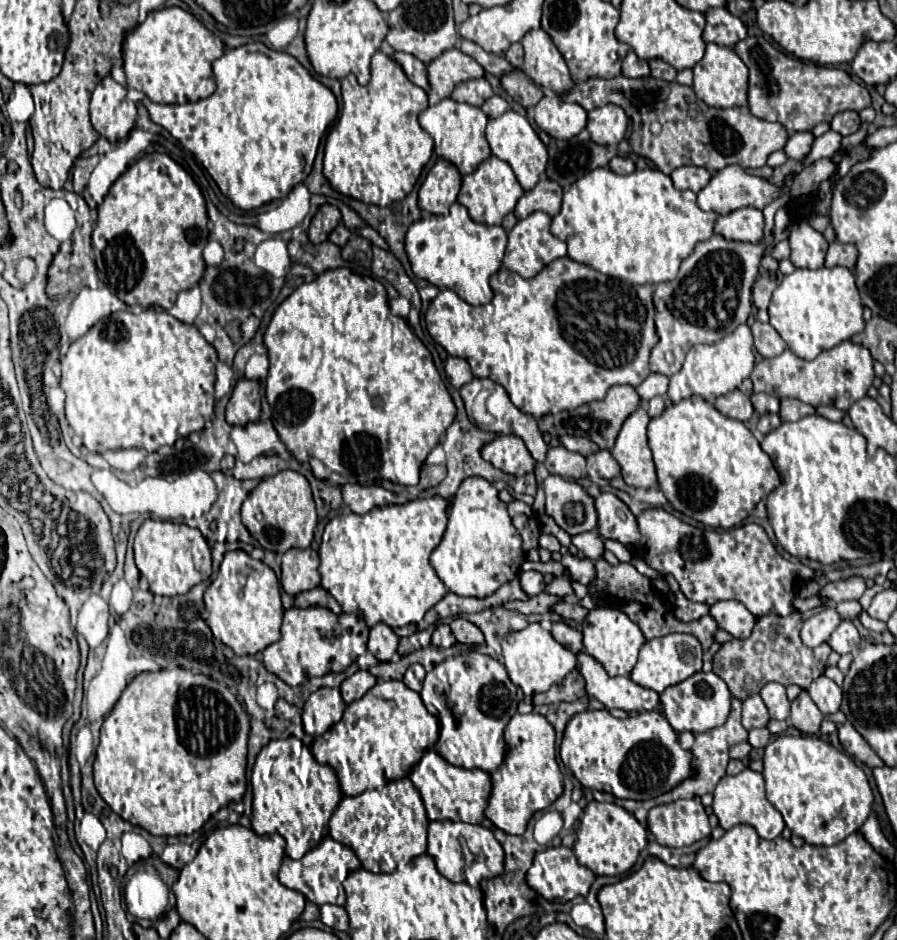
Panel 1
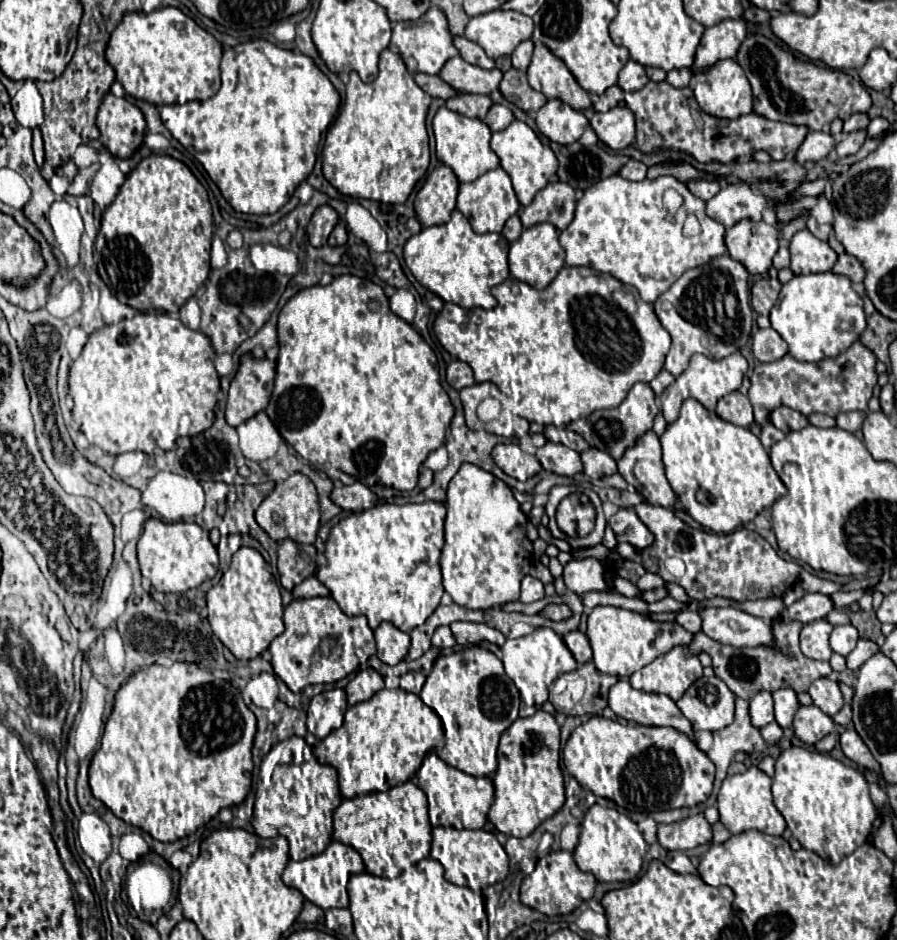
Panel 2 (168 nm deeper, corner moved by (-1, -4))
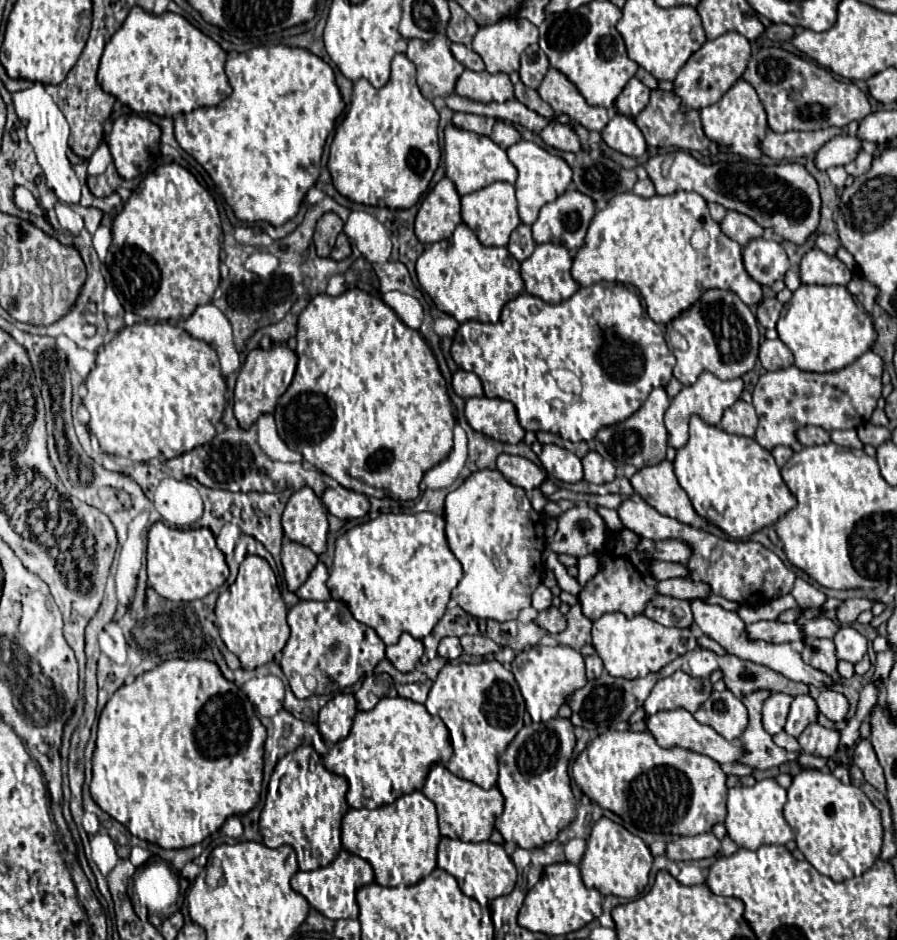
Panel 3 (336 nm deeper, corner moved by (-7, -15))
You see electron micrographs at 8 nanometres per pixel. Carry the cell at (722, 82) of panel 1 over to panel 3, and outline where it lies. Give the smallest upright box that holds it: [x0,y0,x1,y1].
[701,79,769,161]

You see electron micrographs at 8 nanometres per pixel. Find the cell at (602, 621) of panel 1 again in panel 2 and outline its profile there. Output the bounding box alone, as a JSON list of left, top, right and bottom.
[587,606,691,678]

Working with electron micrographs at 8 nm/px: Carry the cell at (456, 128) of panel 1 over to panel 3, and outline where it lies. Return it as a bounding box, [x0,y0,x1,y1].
[445,123,517,195]

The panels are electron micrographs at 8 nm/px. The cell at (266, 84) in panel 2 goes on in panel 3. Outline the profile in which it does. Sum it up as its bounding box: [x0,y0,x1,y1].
[175,45,343,227]

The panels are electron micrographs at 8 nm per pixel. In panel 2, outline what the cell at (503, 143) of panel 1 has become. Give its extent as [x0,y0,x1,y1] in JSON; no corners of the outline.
[491,120,559,206]

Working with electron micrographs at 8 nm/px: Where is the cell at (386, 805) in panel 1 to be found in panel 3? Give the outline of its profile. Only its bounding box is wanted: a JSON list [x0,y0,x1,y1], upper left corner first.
[341,791,439,885]

